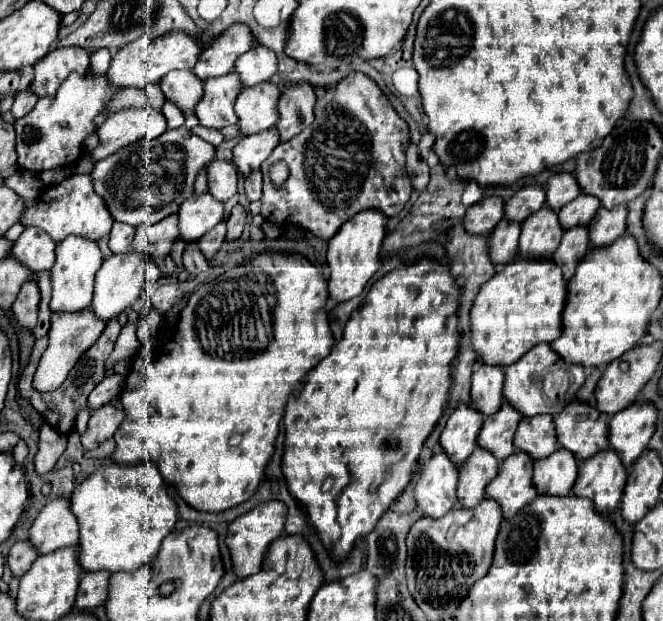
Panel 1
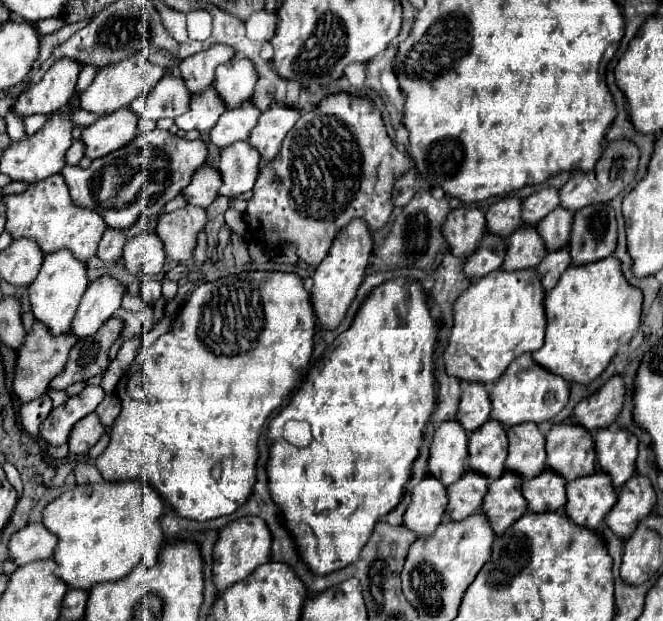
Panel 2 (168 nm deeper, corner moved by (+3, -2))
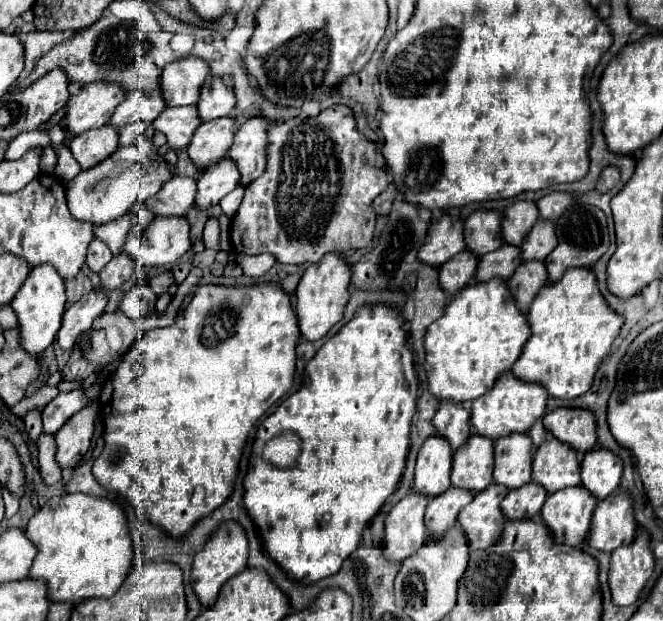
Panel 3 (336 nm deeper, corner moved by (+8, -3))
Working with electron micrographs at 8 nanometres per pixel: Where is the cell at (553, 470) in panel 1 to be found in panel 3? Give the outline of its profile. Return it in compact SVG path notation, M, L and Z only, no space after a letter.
M532 481L520 489L512 489L502 501L502 509L508 519L536 519L546 499L548 493L544 493L544 489Z

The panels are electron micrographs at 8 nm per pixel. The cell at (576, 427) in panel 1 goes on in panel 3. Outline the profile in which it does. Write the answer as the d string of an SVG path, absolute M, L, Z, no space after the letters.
M556 437L544 441L532 463L532 479L546 487L546 491L556 493L560 489L580 485L580 459L576 449L556 441Z

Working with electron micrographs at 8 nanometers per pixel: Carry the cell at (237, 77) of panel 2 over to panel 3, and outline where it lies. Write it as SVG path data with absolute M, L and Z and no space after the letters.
M208 77L198 101L198 113L202 121L216 117L228 117L236 109L234 89L224 83L222 77Z

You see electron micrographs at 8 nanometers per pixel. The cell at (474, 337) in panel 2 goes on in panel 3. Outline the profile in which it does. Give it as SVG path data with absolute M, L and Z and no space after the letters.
M500 277L492 281L476 281L460 289L454 299L448 303L440 321L434 321L426 333L426 373L430 393L440 399L452 401L474 401L488 393L500 373L512 369L514 361L520 357L520 349L524 349L524 341L528 341L528 321L524 321L524 313L520 313L516 301L508 293L508 283L500 281Z

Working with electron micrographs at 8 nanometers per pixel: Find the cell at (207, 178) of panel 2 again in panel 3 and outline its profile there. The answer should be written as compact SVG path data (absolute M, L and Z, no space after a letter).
M176 175L164 185L164 189L142 203L156 215L186 215L186 211L194 205L194 197L196 179Z

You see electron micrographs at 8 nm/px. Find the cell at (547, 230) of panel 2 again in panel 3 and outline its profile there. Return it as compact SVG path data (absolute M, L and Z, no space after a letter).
M538 219L532 231L528 233L526 241L520 245L522 249L522 259L532 261L532 259L546 259L548 253L556 247L556 227L552 221Z

